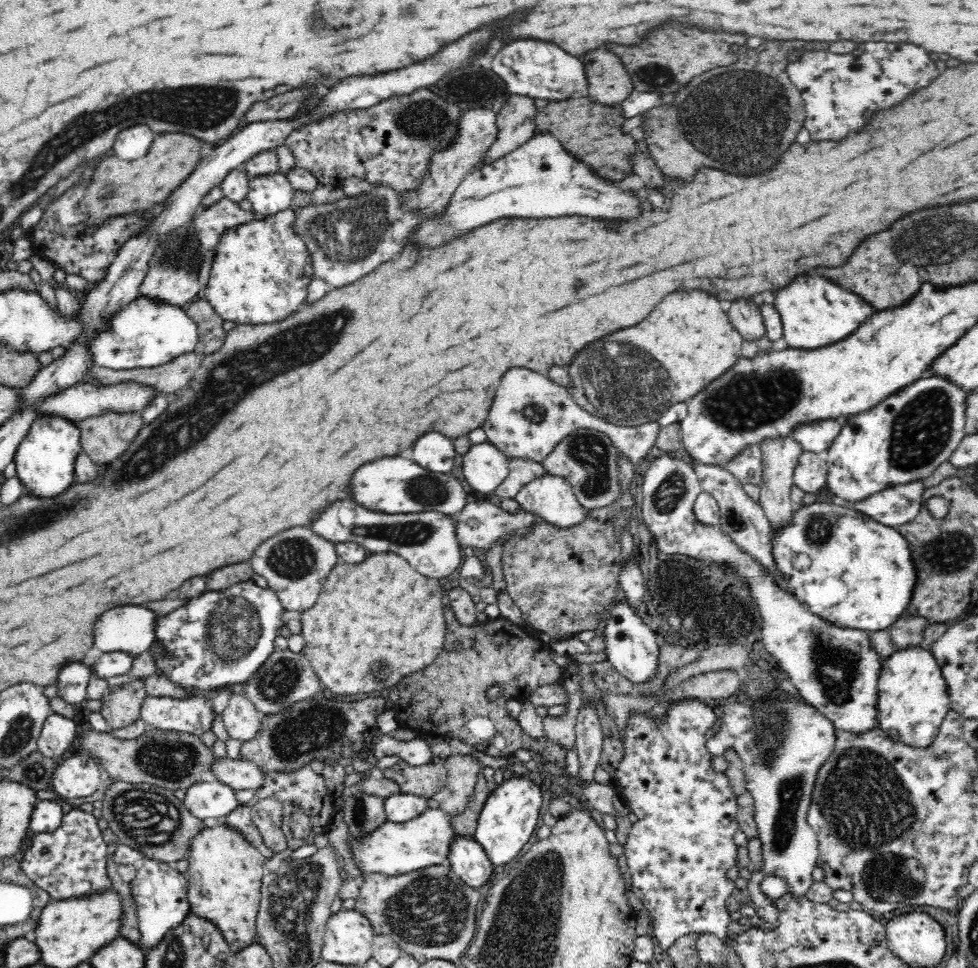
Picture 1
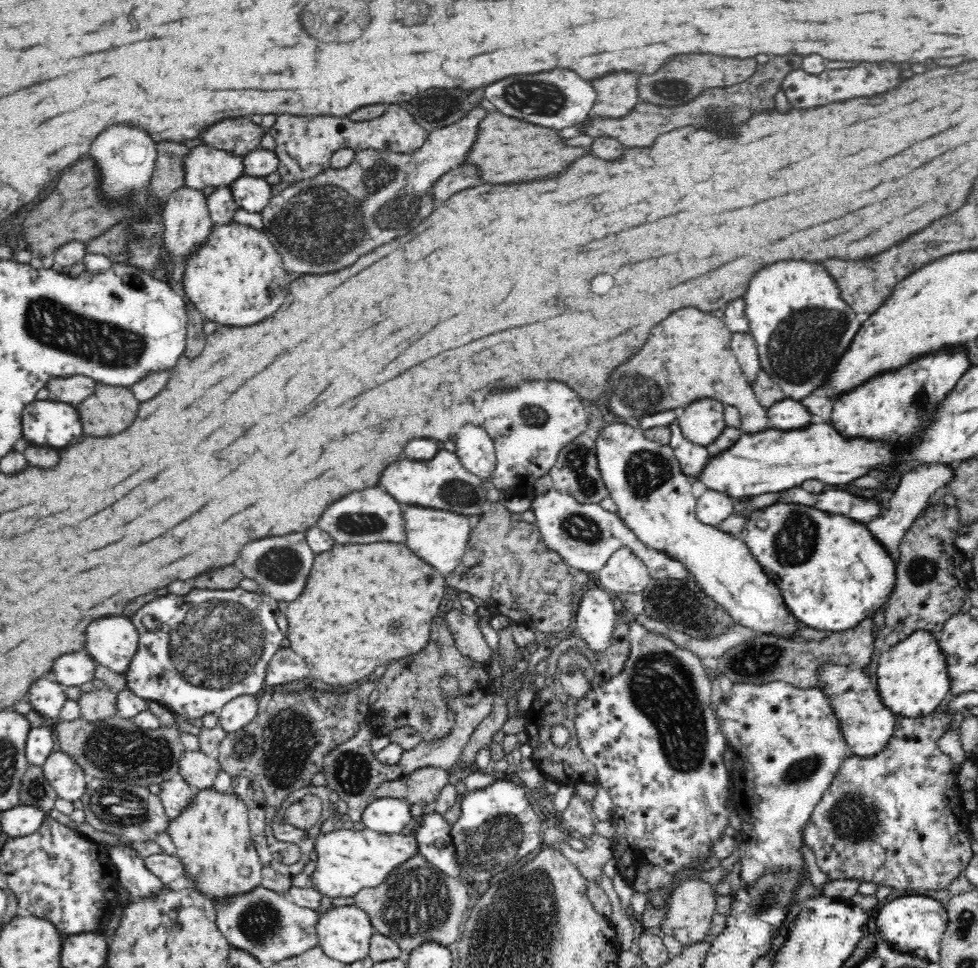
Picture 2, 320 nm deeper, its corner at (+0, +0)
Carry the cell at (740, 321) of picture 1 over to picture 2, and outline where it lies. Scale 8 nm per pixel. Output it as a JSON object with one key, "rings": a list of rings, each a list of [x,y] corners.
{"rings":[[[738,332],[732,336],[732,352],[738,360],[742,373],[752,384],[761,370],[760,357],[754,337],[749,332]]]}

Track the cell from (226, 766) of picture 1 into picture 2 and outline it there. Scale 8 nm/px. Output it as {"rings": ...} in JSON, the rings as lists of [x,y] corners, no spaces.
{"rings":[[[184,751],[178,761],[178,766],[178,778],[198,790],[212,787],[216,775],[222,770],[216,758],[202,751]]]}

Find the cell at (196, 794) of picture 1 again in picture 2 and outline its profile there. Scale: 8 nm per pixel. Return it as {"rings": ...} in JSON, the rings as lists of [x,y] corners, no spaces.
{"rings":[[[180,778],[165,780],[159,785],[160,792],[157,797],[164,807],[165,815],[171,822],[190,804],[198,792],[198,789]]]}

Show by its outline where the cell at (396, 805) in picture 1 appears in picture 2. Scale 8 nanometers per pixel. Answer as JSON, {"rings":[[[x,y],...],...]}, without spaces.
{"rings":[[[375,798],[361,818],[366,829],[388,835],[399,834],[413,820],[409,806],[403,799],[396,798]]]}

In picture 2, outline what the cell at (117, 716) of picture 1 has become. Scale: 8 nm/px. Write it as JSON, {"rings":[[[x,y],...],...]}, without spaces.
{"rings":[[[93,688],[89,692],[83,692],[78,698],[79,714],[88,722],[104,720],[116,716],[117,692],[111,688],[98,690]]]}

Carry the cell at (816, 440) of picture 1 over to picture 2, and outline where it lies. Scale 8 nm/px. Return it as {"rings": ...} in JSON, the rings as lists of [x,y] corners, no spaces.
{"rings":[[[786,398],[766,410],[772,429],[789,431],[812,423],[812,415],[799,401]]]}

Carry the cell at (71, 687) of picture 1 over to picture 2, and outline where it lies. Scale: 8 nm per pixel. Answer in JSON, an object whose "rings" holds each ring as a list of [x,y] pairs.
{"rings":[[[49,676],[36,679],[28,690],[28,702],[38,714],[53,721],[59,716],[60,709],[68,700],[65,687]]]}

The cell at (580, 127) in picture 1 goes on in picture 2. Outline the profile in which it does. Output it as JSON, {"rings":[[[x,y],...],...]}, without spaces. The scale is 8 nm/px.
{"rings":[[[490,114],[480,122],[476,140],[466,153],[466,164],[476,164],[482,174],[482,182],[506,184],[524,182],[542,176],[552,176],[562,172],[576,158],[584,156],[582,148],[568,148],[562,144],[560,131],[530,124],[505,114]]]}

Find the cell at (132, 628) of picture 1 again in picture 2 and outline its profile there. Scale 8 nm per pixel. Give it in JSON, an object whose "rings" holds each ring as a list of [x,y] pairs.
{"rings":[[[124,616],[94,620],[86,630],[86,650],[99,665],[124,673],[136,654],[139,634]]]}

